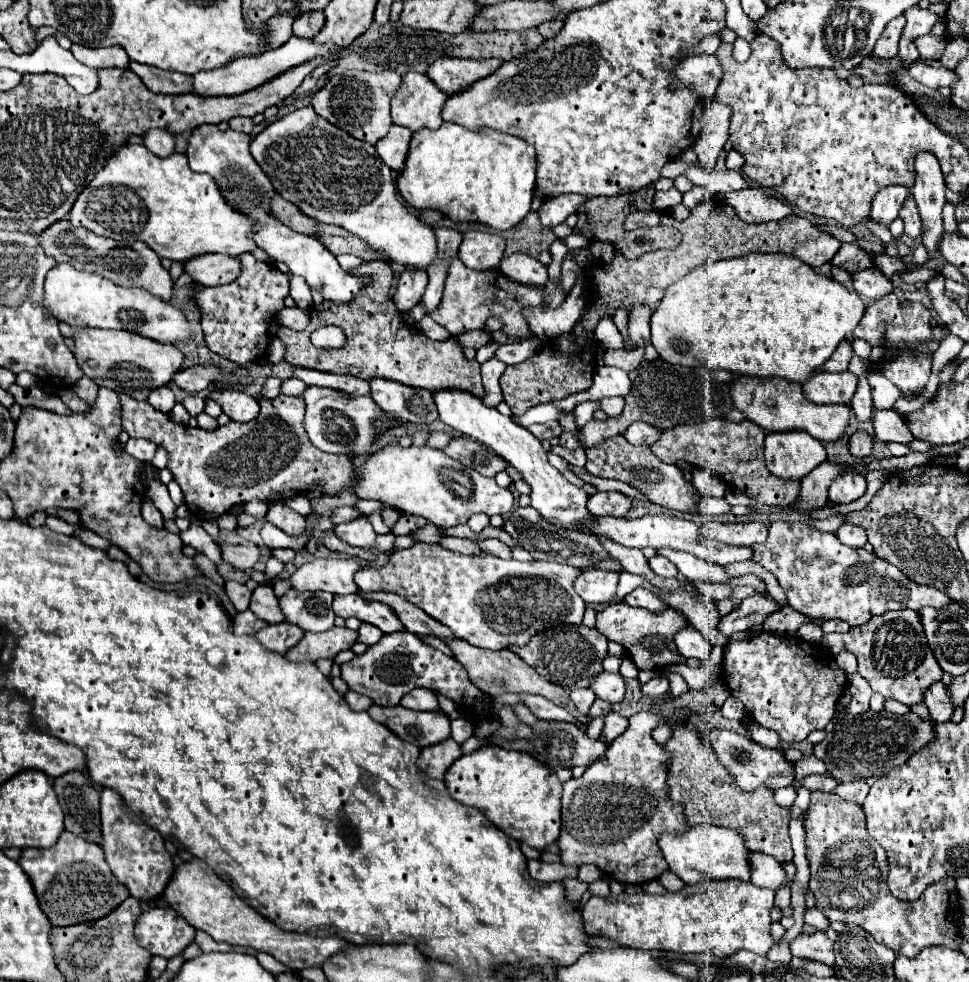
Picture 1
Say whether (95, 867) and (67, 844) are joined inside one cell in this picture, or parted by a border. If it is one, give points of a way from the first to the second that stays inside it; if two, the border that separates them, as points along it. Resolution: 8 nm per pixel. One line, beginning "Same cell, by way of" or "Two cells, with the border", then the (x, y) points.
Same cell, by way of (72, 868)

